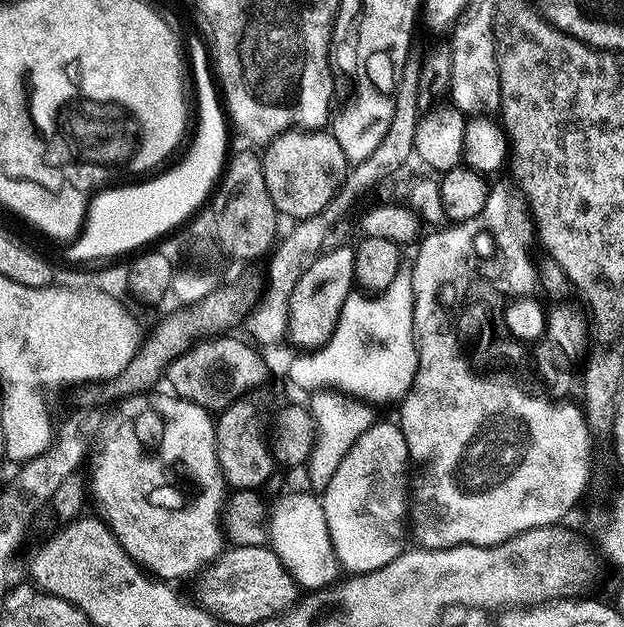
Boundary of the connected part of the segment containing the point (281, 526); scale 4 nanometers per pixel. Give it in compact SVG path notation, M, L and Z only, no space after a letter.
M312 492L280 494L268 512L268 544L292 577L304 590L317 590L335 583L341 566L327 529L322 500Z

